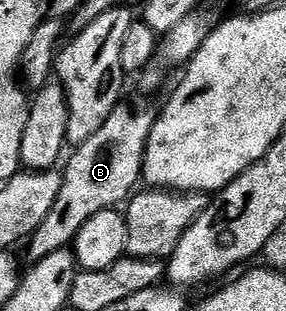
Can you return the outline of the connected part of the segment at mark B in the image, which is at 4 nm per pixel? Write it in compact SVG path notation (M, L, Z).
M120 104L115 107L109 120L105 120L105 124L101 124L89 140L85 140L85 144L70 151L71 159L69 154L67 167L65 162L61 170L61 192L57 192L57 200L53 200L49 216L41 220L26 243L25 249L32 263L45 260L45 256L53 256L53 252L58 250L68 249L74 243L77 232L85 228L85 220L89 220L89 216L114 210L132 197L143 177L143 157L156 117L156 107Z

